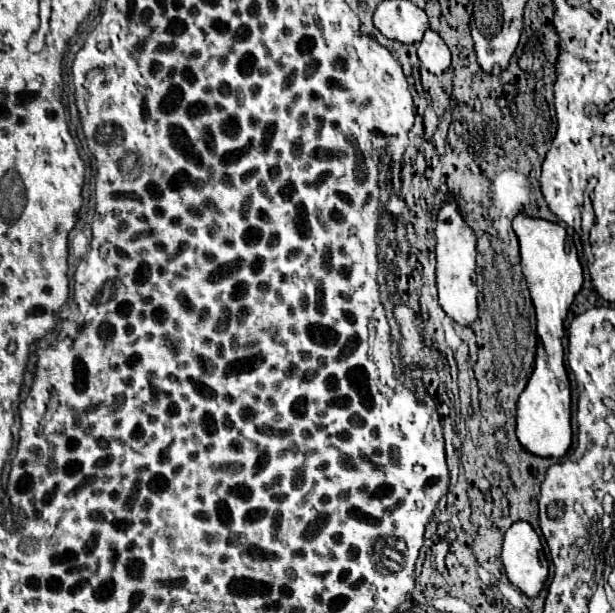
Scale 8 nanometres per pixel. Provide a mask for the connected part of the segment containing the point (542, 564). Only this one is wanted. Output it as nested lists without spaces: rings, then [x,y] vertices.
[[[527,521],[513,523],[503,541],[501,561],[509,581],[527,597],[537,597],[549,573],[539,535]]]

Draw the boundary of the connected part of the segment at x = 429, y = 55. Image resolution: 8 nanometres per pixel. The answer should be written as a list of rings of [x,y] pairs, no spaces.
[[[433,29],[425,31],[425,37],[421,39],[421,43],[417,47],[417,53],[419,53],[421,65],[435,75],[441,75],[451,65],[449,47],[441,39],[441,35]]]

